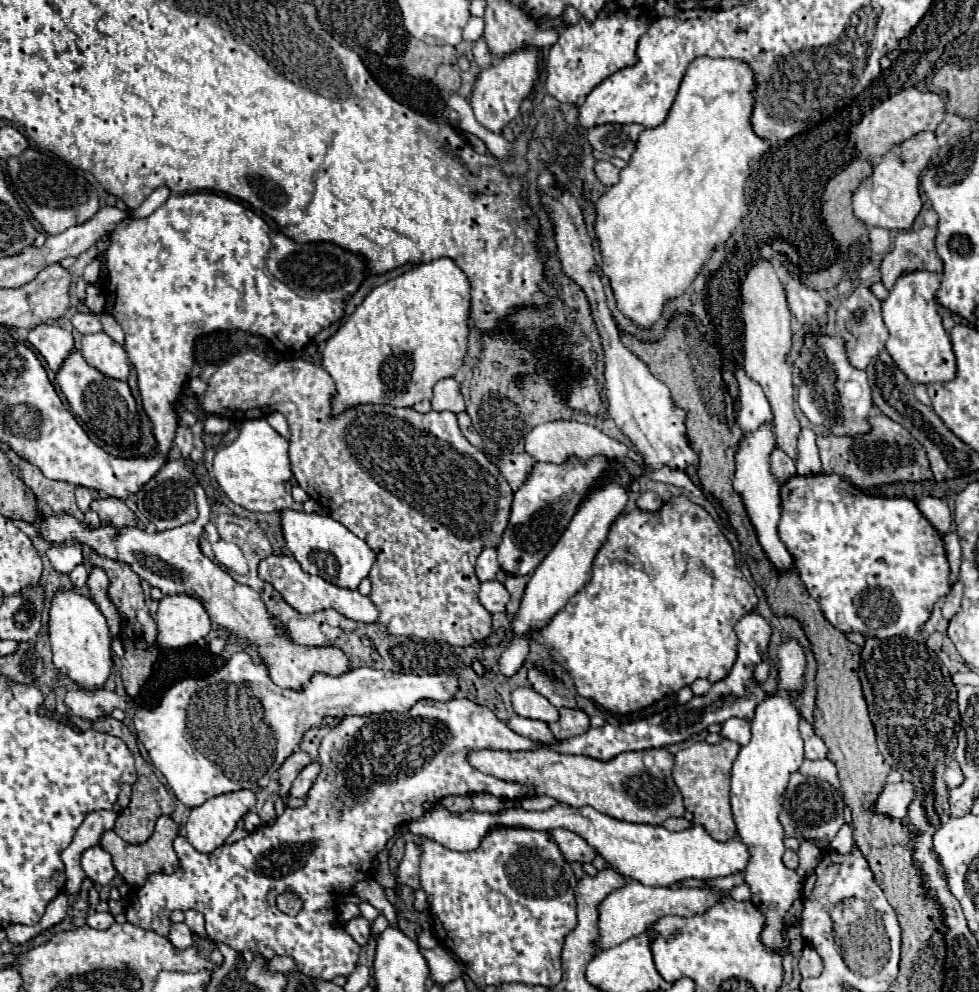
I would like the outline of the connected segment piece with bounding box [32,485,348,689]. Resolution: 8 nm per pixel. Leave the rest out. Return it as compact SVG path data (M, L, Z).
M200 485L194 489L196 499L202 501L202 515L192 525L182 525L180 529L170 529L162 533L148 533L138 527L114 527L114 525L100 525L90 527L86 521L78 521L76 517L68 513L52 513L44 515L38 521L32 523L32 527L38 531L38 537L52 545L60 543L80 543L88 545L94 553L108 557L112 561L120 561L128 565L140 579L148 581L152 587L158 587L164 595L172 593L184 593L198 597L208 611L212 623L236 633L238 637L248 639L264 657L264 663L270 665L270 677L280 687L302 687L312 673L328 673L328 675L340 675L348 671L348 659L346 655L336 647L302 647L288 641L288 637L282 635L282 629L272 623L270 615L264 609L264 603L256 591L252 591L246 585L236 583L228 571L212 563L208 557L202 555L198 547L198 539L202 535L204 525L210 521L210 503Z

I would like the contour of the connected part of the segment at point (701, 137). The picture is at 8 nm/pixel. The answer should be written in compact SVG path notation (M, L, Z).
M698 57L696 61L692 61L688 71L686 71L686 75L684 75L684 79L682 79L678 97L676 97L676 101L674 101L674 105L672 105L672 109L668 113L668 119L660 127L646 129L644 133L640 133L640 139L636 143L636 151L634 151L630 163L620 171L620 181L616 185L612 185L596 203L594 229L596 229L598 241L600 241L600 253L602 253L602 259L604 259L602 269L608 275L610 285L614 289L614 297L616 297L618 309L626 317L630 317L632 321L636 321L642 327L652 327L658 321L664 301L670 299L670 297L678 297L694 281L694 277L700 273L700 269L702 269L704 261L708 259L708 255L732 235L732 231L740 225L742 217L748 213L748 205L744 201L744 183L750 177L750 165L748 163L750 163L750 159L758 159L764 153L768 153L768 143L762 141L760 137L756 137L752 133L750 123L748 123L748 117L752 113L752 103L754 103L752 91L754 91L752 71L748 69L748 65L744 65L740 61L708 59L708 57Z

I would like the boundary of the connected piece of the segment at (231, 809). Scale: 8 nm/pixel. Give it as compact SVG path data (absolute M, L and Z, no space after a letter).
M234 791L234 793L224 793L218 797L208 799L204 805L194 807L188 815L186 821L186 839L200 851L200 853L212 853L216 847L220 847L230 833L236 829L236 823L256 805L256 795L252 791Z

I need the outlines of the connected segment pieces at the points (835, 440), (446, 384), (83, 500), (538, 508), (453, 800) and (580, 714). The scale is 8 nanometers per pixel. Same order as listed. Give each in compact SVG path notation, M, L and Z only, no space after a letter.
M882 413L870 417L872 431L868 435L854 437L818 437L818 449L824 473L838 473L860 489L894 483L894 481L924 481L932 479L932 471L924 453L924 447L898 423Z
M452 377L442 379L442 381L438 381L434 385L432 409L434 411L452 411L452 413L466 411L466 405L464 405L460 387L458 387L458 383Z
M76 487L76 503L80 507L80 511L88 511L90 503L92 503L92 495L90 495L90 489L86 487Z
M572 457L562 465L554 463L536 463L532 469L532 477L514 493L512 515L508 527L502 535L502 543L498 545L498 561L504 573L508 575L530 575L542 563L542 559L556 545L560 535L564 533L572 513L576 513L576 505L584 499L584 493L600 479L600 473L608 465L606 457L594 457L592 461L580 461Z
M466 795L466 797L444 797L440 801L442 807L446 807L448 811L454 811L454 813L464 813L464 811L470 811L472 809L472 799Z
M560 709L560 719L548 725L556 739L568 739L590 729L588 715L582 709Z

